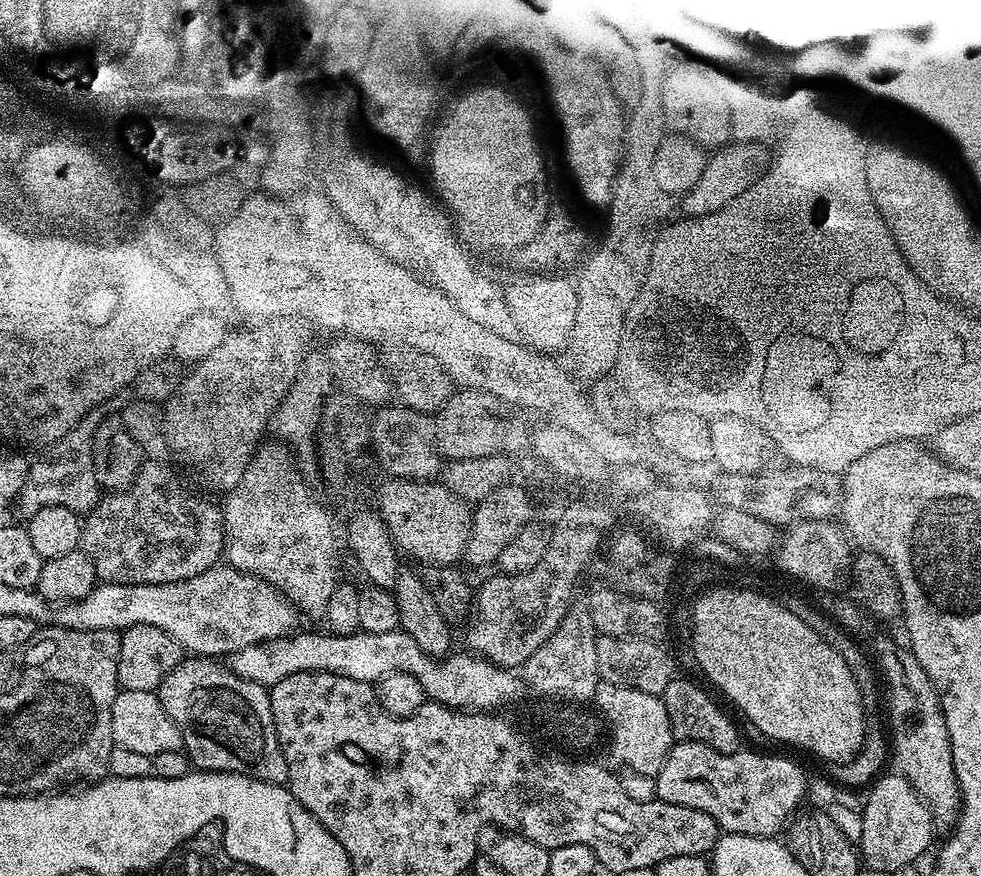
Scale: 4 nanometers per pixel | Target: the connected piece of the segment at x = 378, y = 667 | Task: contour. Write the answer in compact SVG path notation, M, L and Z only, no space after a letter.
M397 630L390 634L378 634L371 636L365 632L355 632L353 636L300 636L291 635L289 638L281 638L269 641L267 644L255 644L246 650L235 653L231 657L230 667L241 680L248 680L250 683L261 686L271 686L282 682L282 678L297 676L299 672L329 672L335 676L345 676L358 682L366 682L375 685L381 680L385 680L390 674L405 672L416 679L424 691L425 697L429 701L437 704L444 704L448 708L454 708L461 712L482 712L491 713L505 706L511 705L526 692L526 684L523 679L515 680L505 669L497 668L495 664L489 663L483 658L475 658L473 655L455 656L450 654L437 662L435 659L425 655L420 647L410 639L403 630Z

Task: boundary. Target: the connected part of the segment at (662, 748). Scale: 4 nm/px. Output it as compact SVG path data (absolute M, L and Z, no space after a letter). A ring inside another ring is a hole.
M600 682L596 686L594 704L600 707L599 715L612 723L614 748L619 762L628 767L633 775L654 778L663 768L674 743L663 699L654 694L642 694L642 690L630 690Z

